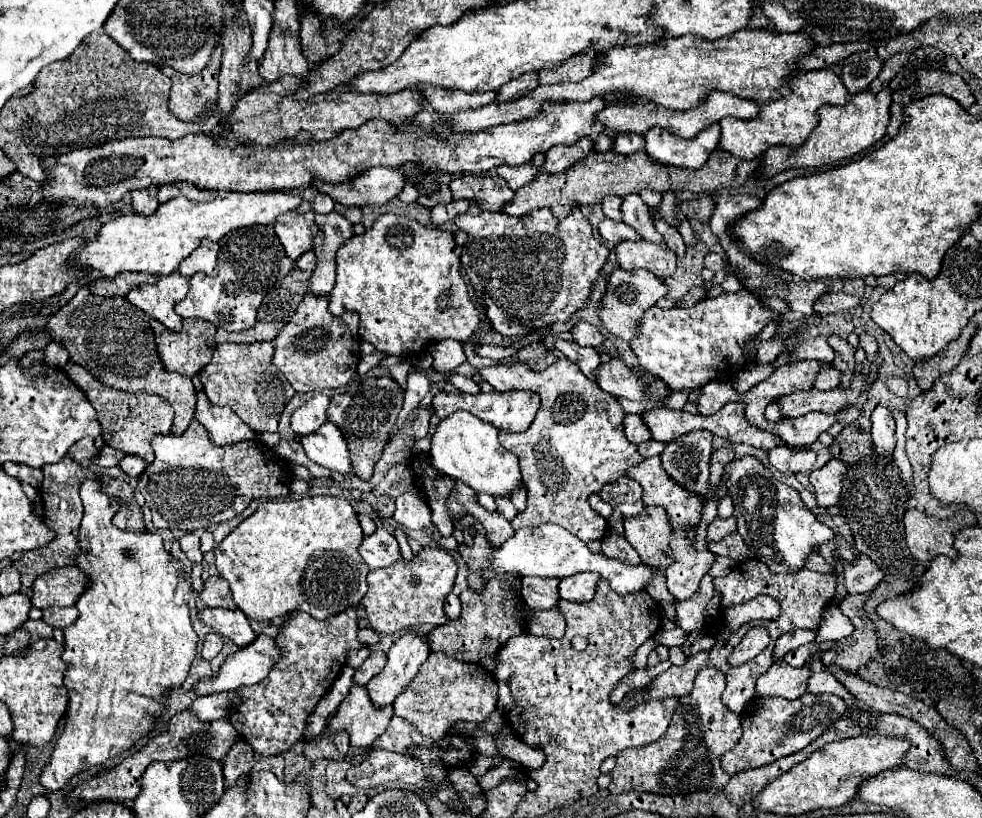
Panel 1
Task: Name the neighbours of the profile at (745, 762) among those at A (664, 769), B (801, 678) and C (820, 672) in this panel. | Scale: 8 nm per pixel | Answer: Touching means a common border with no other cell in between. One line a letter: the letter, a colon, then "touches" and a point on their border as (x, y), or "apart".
A: touches (732, 748)
B: touches (780, 696)
C: touches (829, 692)

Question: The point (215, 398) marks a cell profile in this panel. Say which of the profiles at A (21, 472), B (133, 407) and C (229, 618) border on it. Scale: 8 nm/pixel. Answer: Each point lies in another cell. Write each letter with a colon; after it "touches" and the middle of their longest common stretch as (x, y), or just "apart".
A: apart
B: apart
C: apart

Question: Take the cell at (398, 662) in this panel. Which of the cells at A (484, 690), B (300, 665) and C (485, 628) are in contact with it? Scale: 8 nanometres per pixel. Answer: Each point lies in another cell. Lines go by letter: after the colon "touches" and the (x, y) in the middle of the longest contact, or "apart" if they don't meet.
A: touches (412, 678)
B: apart
C: touches (428, 642)

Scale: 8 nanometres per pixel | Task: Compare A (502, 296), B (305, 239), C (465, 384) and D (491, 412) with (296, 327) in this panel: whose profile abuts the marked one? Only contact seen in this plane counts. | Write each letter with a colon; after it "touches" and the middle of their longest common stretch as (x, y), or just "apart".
A: apart
B: apart
C: apart
D: apart

